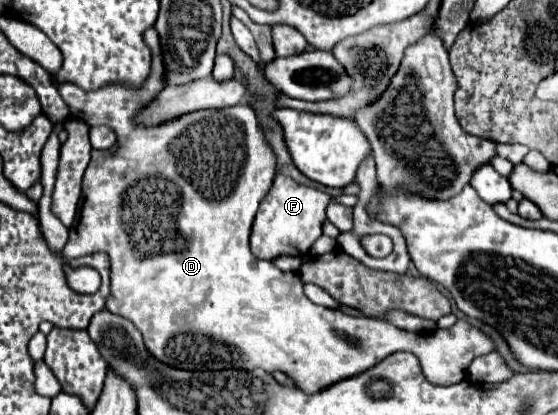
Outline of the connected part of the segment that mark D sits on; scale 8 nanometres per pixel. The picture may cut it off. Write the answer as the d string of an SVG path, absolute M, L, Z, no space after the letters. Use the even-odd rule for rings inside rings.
M150 27L146 31L146 43L152 49L152 75L148 77L148 83L144 83L144 87L140 87L140 91L128 91L126 87L120 87L120 91L60 91L64 103L70 109L70 115L74 119L82 119L84 123L88 123L90 127L96 125L108 125L114 129L116 133L116 143L112 145L112 149L95 150L91 152L91 159L84 173L84 181L82 181L82 193L84 197L79 199L76 218L69 229L69 238L62 250L63 257L66 259L74 259L74 257L82 257L94 251L104 251L110 257L110 307L106 307L108 311L116 313L116 315L124 315L126 319L132 319L132 323L136 323L136 327L142 331L144 335L144 343L148 347L148 351L152 351L152 355L156 355L156 359L160 359L162 363L168 363L172 367L180 367L180 369L190 369L190 371L200 371L200 369L264 369L266 373L274 373L274 371L282 371L286 373L294 385L308 393L314 395L318 391L324 391L328 387L332 387L334 383L354 377L358 373L364 373L368 369L372 369L374 365L378 365L382 359L386 359L392 353L398 351L410 351L418 357L420 365L422 365L422 373L424 377L434 383L434 385L454 385L464 381L466 371L472 363L474 357L486 355L496 351L496 343L478 327L472 327L468 321L460 319L456 321L454 327L450 329L434 329L432 333L408 333L402 331L398 327L394 327L392 323L386 323L382 319L372 319L372 317L364 317L364 315L346 315L338 309L326 309L320 307L312 301L306 299L304 291L302 291L302 281L296 273L292 271L280 271L272 261L262 261L256 259L250 253L250 245L248 245L248 237L250 237L250 227L254 221L254 215L258 211L260 201L264 199L264 195L270 191L274 175L276 175L276 155L272 151L272 147L268 145L256 113L250 105L234 105L234 107L224 107L224 109L204 109L204 111L192 111L186 115L180 115L176 119L164 121L160 125L140 125L136 123L136 115L146 107L148 99L154 99L164 87L164 59L162 59L162 47L160 47L160 37L158 31L154 27ZM166 231L168 235L172 231L176 231L186 245L166 245Z

